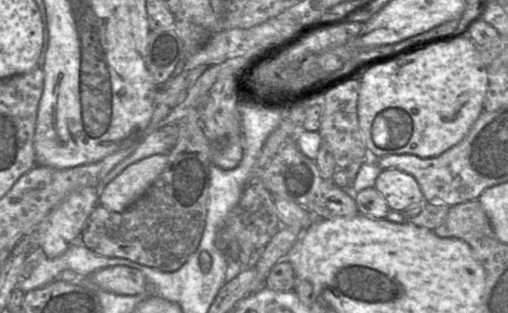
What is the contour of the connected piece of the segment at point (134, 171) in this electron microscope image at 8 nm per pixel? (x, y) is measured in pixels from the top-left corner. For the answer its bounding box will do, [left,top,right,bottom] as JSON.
[99,154,167,212]

